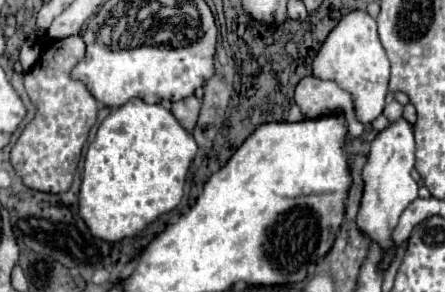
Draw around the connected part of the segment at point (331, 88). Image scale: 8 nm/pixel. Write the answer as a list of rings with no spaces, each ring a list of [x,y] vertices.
[[[314,76],[302,78],[296,86],[294,98],[302,114],[310,120],[326,114],[342,114],[348,124],[348,138],[360,138],[365,131],[365,125],[356,120],[350,94],[342,90],[336,82],[320,80]]]

